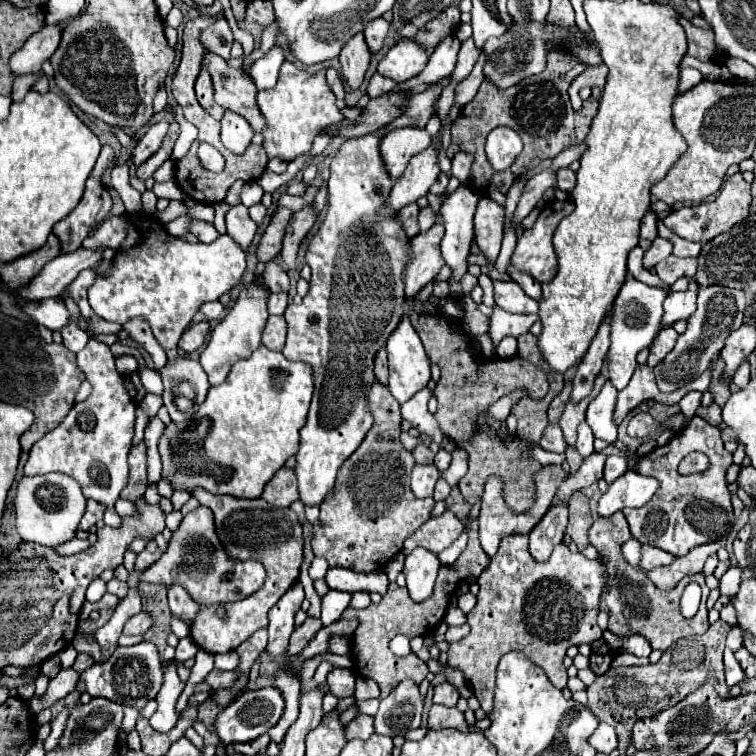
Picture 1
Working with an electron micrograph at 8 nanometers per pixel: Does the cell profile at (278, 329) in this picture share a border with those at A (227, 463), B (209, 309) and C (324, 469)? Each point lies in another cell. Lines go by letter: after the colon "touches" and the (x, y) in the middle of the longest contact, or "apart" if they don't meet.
A: touches (269, 348)
B: apart
C: touches (286, 332)

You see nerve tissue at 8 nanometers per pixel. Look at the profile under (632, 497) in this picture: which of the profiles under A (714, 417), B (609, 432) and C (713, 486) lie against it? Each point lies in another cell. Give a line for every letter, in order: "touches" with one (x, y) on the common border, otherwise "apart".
A: apart
B: apart
C: touches (653, 494)

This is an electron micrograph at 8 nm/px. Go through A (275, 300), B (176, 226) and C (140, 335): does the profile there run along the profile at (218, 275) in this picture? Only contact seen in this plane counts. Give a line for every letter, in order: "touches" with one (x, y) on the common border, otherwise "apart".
A: apart
B: touches (169, 233)
C: touches (149, 327)

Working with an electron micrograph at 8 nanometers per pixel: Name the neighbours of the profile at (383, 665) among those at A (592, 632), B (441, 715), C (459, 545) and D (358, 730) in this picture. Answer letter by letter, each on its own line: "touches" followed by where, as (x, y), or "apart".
A: touches (485, 567)
B: apart
C: touches (462, 551)
D: apart

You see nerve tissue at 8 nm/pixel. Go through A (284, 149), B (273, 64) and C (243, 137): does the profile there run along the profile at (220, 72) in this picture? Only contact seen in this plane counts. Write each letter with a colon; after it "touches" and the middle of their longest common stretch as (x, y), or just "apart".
A: touches (261, 112)
B: touches (252, 81)
C: touches (243, 117)

